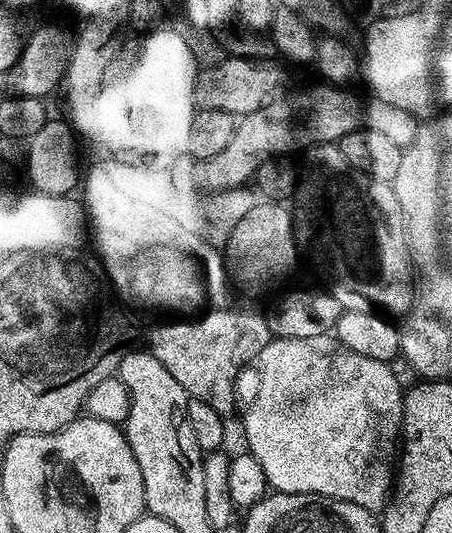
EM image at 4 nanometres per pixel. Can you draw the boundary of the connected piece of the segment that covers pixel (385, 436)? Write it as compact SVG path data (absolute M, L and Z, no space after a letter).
M326 335L311 339L283 339L273 337L259 351L255 359L257 365L257 402L245 413L245 441L247 452L251 454L263 469L263 475L270 490L279 493L314 493L320 497L339 499L355 503L364 509L380 511L385 508L395 480L395 458L399 453L401 435L401 412L403 411L403 385L397 382L393 374L394 366L387 361L367 359L367 355L355 355L347 347L337 342L336 336Z

